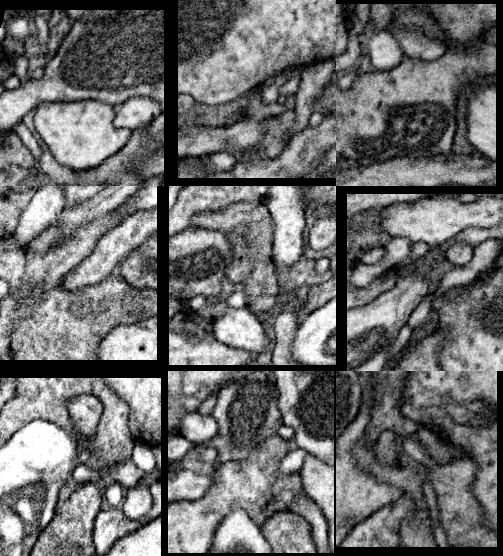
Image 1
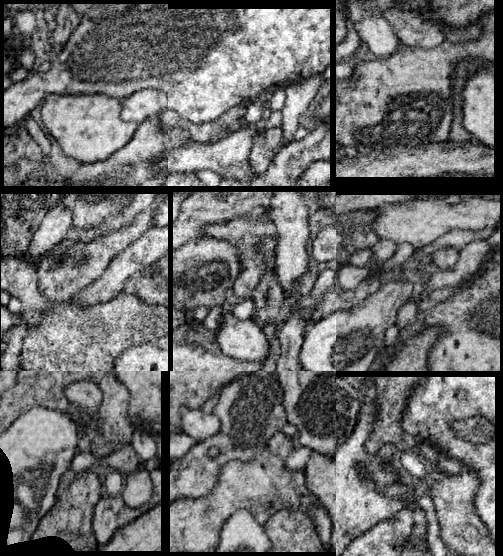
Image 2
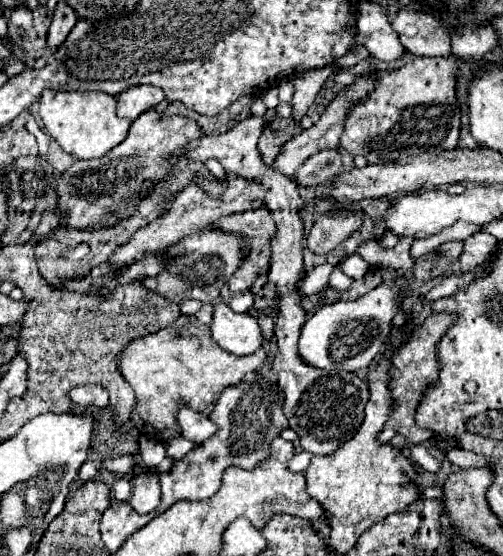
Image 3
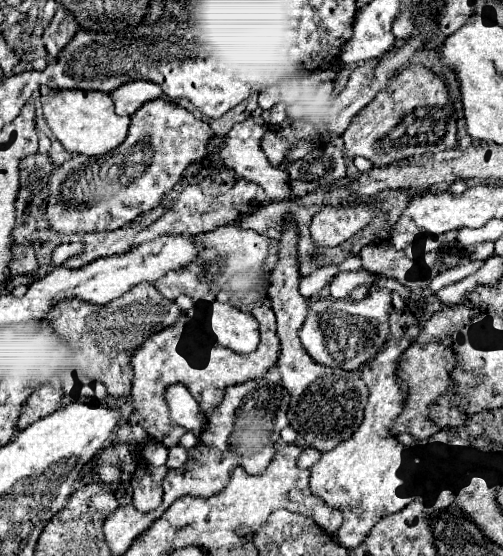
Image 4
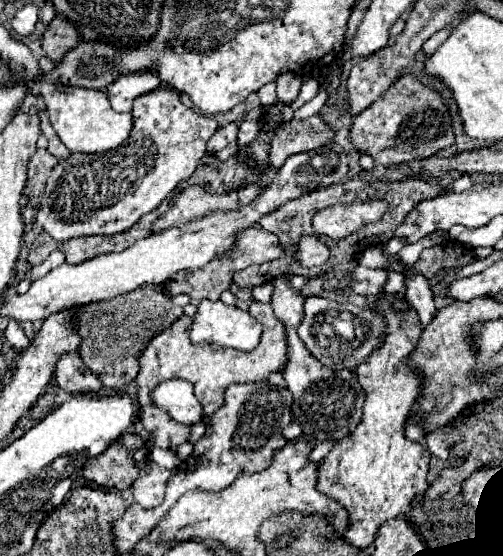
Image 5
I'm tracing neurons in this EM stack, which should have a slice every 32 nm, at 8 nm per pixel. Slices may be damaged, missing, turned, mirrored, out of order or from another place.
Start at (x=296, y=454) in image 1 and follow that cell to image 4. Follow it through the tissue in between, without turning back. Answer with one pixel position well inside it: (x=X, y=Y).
(x=311, y=457)

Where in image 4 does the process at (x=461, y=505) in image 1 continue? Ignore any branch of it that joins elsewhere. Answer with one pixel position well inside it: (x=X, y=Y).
(x=476, y=493)

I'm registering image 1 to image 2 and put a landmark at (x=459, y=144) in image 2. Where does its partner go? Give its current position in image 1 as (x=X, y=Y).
(x=461, y=156)

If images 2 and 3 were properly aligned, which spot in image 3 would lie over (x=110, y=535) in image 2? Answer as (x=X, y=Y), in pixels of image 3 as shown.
(x=118, y=541)

